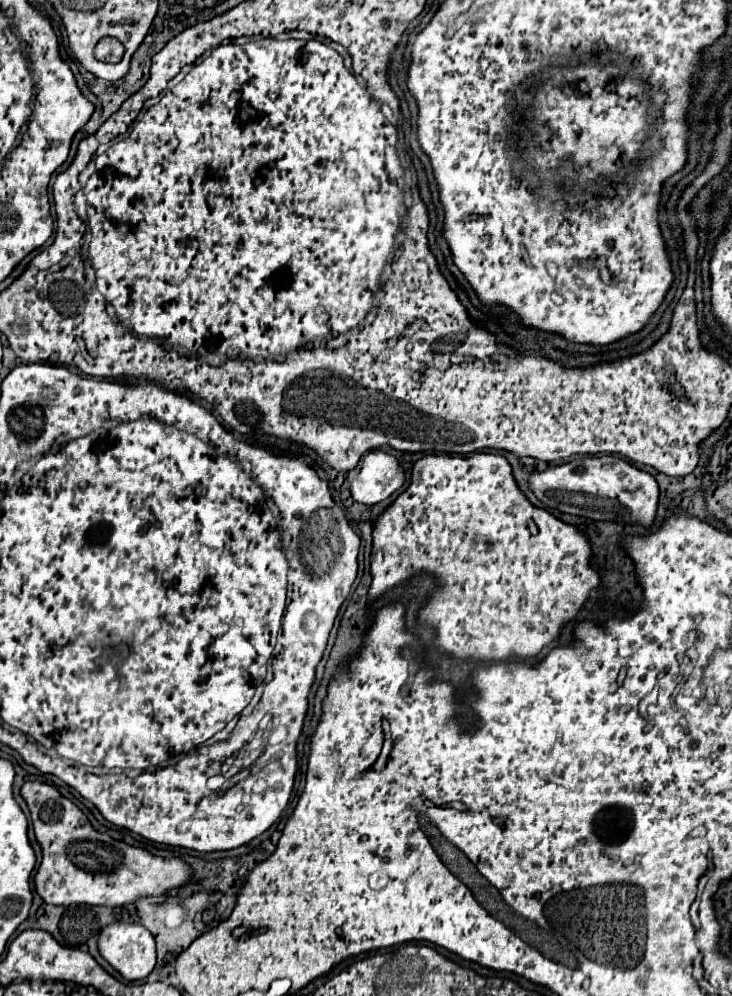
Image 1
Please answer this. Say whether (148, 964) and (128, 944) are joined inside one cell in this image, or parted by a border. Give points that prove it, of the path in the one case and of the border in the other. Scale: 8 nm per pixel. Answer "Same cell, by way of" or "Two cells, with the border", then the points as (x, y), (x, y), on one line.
Same cell, by way of (136, 955)

